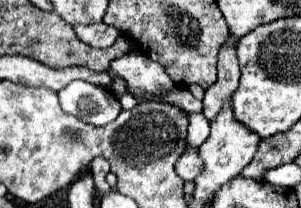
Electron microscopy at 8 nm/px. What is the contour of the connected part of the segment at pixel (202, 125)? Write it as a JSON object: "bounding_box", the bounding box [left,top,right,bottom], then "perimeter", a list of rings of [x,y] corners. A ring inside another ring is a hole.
{"bounding_box":[187,113,211,149],"perimeter":[[[193,113],[189,115],[189,133],[187,133],[187,143],[193,149],[199,149],[205,139],[209,137],[211,129],[209,129],[209,121],[205,119],[203,113]]]}

